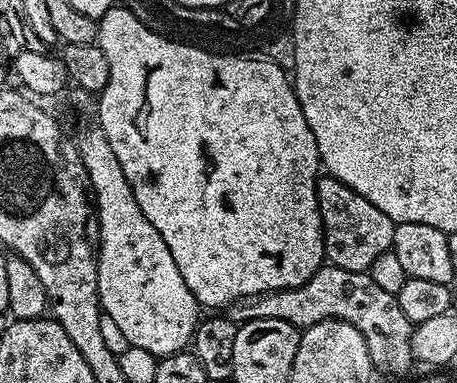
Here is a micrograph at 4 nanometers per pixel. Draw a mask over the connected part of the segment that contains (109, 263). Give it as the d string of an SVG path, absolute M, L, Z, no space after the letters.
M91 124L80 132L77 145L85 164L87 181L93 191L95 212L99 216L97 288L102 313L119 325L128 346L145 348L145 352L154 354L158 359L186 351L192 345L195 329L201 321L199 301L193 292L189 292L189 284L185 284L165 240L161 240L161 232L157 232L157 228L145 220L145 212L141 212L141 204L137 204L137 196L133 196L129 180L125 180L125 172L121 172L121 163L117 161L113 148L109 148L105 132L98 124Z

